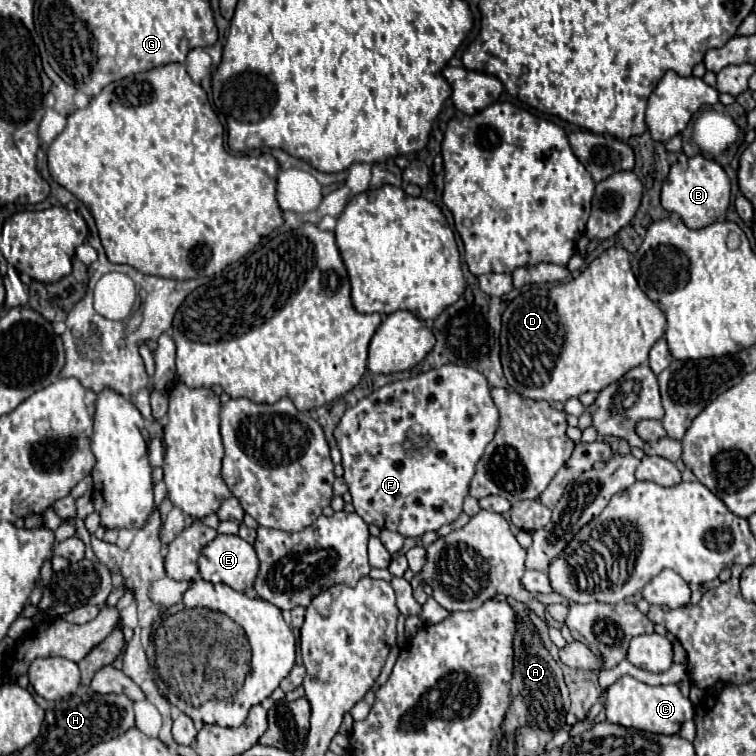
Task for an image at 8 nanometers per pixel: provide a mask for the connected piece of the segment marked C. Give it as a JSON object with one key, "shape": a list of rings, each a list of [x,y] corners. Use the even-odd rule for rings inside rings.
{"shape":[[[629,675],[619,677],[609,689],[607,689],[607,701],[605,701],[607,719],[611,723],[633,727],[649,733],[661,733],[661,735],[677,735],[681,725],[689,719],[693,719],[693,703],[681,695],[677,685],[645,685]]]}

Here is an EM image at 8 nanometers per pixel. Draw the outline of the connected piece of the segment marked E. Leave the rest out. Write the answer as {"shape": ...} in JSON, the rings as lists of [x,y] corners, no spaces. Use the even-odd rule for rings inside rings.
{"shape":[[[217,535],[199,557],[199,573],[205,581],[225,583],[235,591],[255,585],[259,559],[253,545],[237,535]]]}

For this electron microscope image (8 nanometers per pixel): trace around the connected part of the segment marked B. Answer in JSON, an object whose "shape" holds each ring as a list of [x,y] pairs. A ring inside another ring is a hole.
{"shape":[[[703,155],[691,157],[685,167],[681,163],[675,163],[661,189],[661,205],[671,213],[681,215],[683,223],[689,229],[701,229],[723,219],[729,209],[729,203],[731,203],[731,189],[727,173],[719,163]]]}

